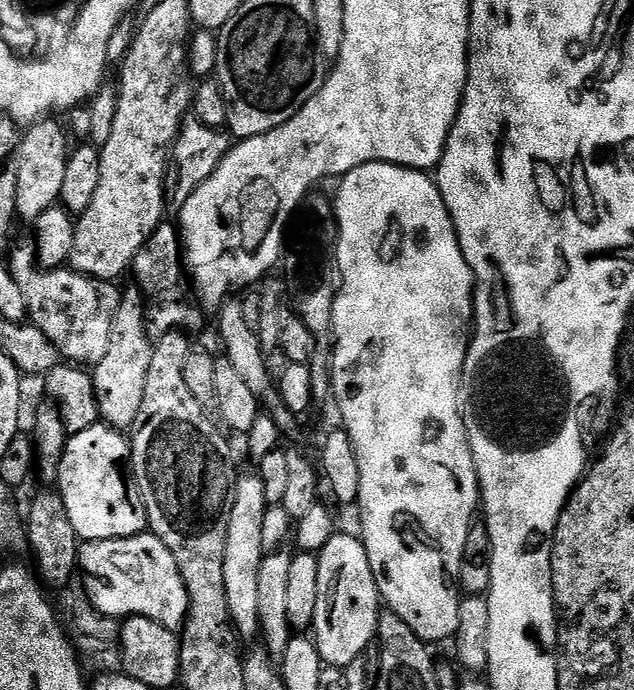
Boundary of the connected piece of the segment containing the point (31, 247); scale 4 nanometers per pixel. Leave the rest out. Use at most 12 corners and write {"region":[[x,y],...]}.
{"region":[[31,239],[6,260],[27,319],[76,366],[102,362],[121,289],[42,268]]}

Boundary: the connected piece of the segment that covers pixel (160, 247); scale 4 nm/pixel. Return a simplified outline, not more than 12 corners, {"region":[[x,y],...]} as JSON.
{"region":[[161,223],[130,269],[149,337],[196,332],[175,223]]}

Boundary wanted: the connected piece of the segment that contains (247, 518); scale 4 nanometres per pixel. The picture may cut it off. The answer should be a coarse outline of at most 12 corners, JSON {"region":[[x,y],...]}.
{"region":[[259,474],[235,477],[222,578],[237,637],[257,639],[262,526]]}

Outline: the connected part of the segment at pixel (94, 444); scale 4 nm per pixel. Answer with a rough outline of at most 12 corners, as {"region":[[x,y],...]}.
{"region":[[67,437],[58,491],[81,541],[148,528],[129,437]]}

